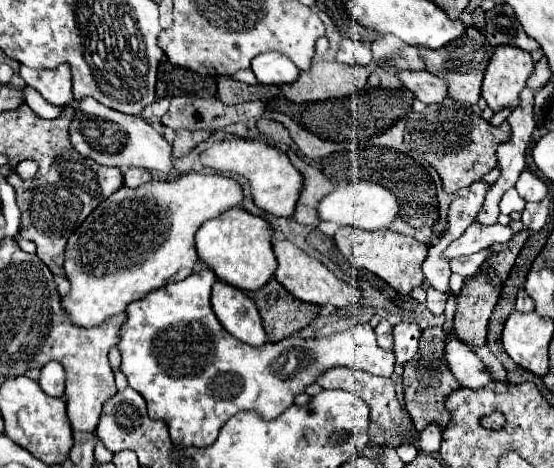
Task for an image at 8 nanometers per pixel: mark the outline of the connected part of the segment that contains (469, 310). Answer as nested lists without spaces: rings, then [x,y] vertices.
[[[521,231],[517,235],[511,237],[511,241],[505,245],[505,249],[501,253],[495,253],[491,255],[481,267],[479,271],[465,279],[465,287],[461,289],[459,297],[457,297],[457,313],[455,313],[455,333],[461,337],[461,341],[465,341],[467,345],[471,347],[481,347],[485,345],[487,341],[487,327],[489,327],[489,319],[491,319],[491,313],[493,313],[493,307],[499,299],[499,293],[501,293],[501,287],[503,283],[507,281],[509,277],[509,271],[521,251],[521,247],[525,245],[527,241],[527,231]]]

